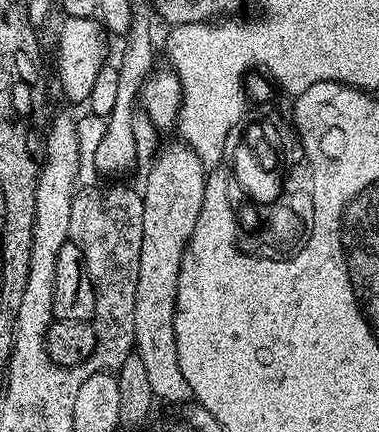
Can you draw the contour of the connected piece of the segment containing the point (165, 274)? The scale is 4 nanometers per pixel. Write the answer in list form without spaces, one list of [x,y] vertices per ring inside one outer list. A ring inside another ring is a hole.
[[[177,145],[170,147],[162,156],[153,160],[150,172],[146,175],[146,188],[141,188],[144,205],[143,241],[140,246],[139,281],[136,286],[136,321],[135,341],[136,353],[144,361],[144,369],[148,372],[148,382],[152,385],[155,400],[166,403],[182,403],[191,398],[188,381],[184,381],[184,373],[180,373],[180,357],[176,353],[176,289],[180,277],[182,255],[186,251],[188,241],[200,221],[200,211],[204,205],[204,185],[208,174],[202,166],[200,157],[191,147]]]

